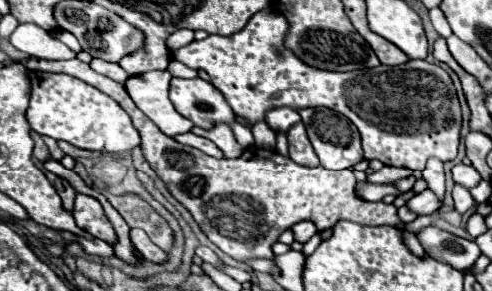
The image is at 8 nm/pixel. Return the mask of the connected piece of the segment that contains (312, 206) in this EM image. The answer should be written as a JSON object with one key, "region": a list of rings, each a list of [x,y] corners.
{"region":[[[29,58],[25,66],[29,70],[73,74],[75,78],[81,78],[83,82],[111,96],[131,116],[131,122],[141,136],[139,146],[143,150],[145,160],[163,180],[171,196],[191,212],[203,234],[207,234],[207,238],[217,248],[221,248],[235,260],[243,262],[247,258],[271,258],[271,246],[277,242],[277,238],[301,220],[311,220],[319,232],[333,228],[339,220],[353,220],[357,224],[369,226],[405,226],[399,220],[397,208],[393,204],[365,202],[355,194],[353,170],[331,172],[323,170],[323,166],[307,168],[295,164],[287,156],[281,156],[277,150],[265,150],[257,146],[243,150],[243,154],[235,160],[217,160],[165,136],[133,104],[133,100],[129,100],[129,94],[123,84],[97,74],[89,68],[89,64],[77,58],[61,62]]]}

